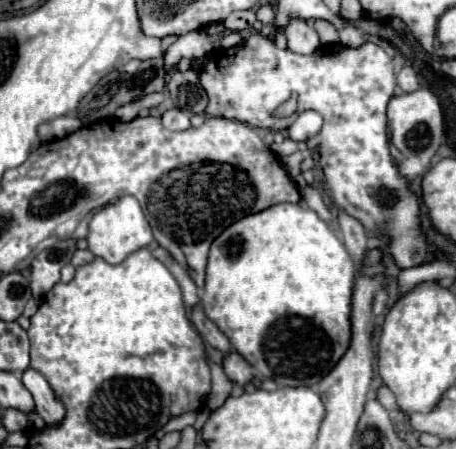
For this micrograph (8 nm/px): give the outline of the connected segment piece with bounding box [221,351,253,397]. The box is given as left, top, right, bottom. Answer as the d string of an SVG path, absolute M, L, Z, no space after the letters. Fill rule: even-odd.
M231 351L223 357L223 363L221 363L225 375L231 379L233 383L233 393L235 397L239 397L243 391L245 391L245 385L253 379L253 371L251 371L251 365L237 353L237 351Z

